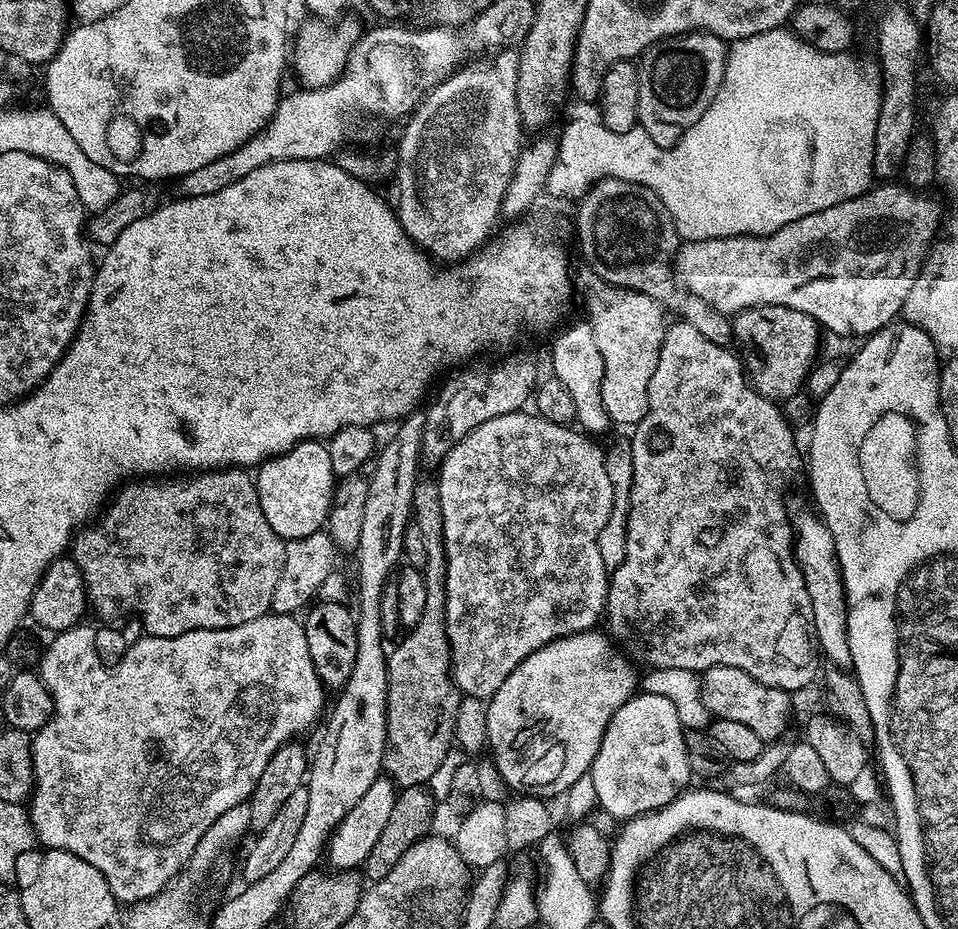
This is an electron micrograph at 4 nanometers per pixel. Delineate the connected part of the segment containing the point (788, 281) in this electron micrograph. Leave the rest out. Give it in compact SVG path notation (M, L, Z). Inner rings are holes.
M872 186L869 187L868 191L864 192L861 196L854 197L853 200L847 200L846 202L838 202L838 206L830 206L830 210L818 210L814 214L806 214L806 218L798 218L798 222L790 222L786 226L782 226L782 230L778 230L777 232L770 233L769 236L731 236L730 238L714 238L713 240L689 240L687 242L681 243L680 247L676 249L674 253L674 276L678 281L679 287L690 293L691 296L697 296L698 298L702 298L702 302L706 302L710 307L714 310L718 310L719 312L723 312L725 314L735 314L743 310L743 308L753 308L754 306L762 306L765 304L766 306L790 306L794 310L802 310L806 314L810 314L816 319L816 323L823 326L825 329L828 328L833 332L836 336L860 336L859 338L867 338L872 335L873 332L877 332L878 329L883 328L885 324L895 321L897 317L901 315L904 311L904 303L906 302L906 294L910 294L910 286L920 273L920 265L924 263L924 259L926 257L926 253L928 252L930 245L932 244L934 237L941 231L942 228L942 214L940 216L940 204L936 200L931 200L928 196L916 196L915 187L912 186L904 186L908 188L888 188L892 186ZM824 244L856 244L852 248L852 253L848 256L848 261L845 262L844 265L839 268L836 264L831 264L830 261L824 257Z

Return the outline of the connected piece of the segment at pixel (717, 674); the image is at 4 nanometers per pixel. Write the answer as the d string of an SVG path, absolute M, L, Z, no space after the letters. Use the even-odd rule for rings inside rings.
M714 666L700 676L700 700L715 719L730 718L730 722L742 722L765 742L776 742L783 737L780 735L792 712L793 697L774 686L766 686L750 678L750 674L734 666Z

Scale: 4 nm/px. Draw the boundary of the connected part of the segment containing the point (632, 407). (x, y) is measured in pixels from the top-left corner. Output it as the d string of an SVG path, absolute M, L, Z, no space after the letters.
M577 261L570 270L572 287L584 295L584 308L588 311L586 323L594 330L598 354L602 354L602 403L613 425L635 426L648 413L648 391L658 354L662 350L666 327L665 309L660 301L629 288L615 288L610 282L598 278L589 264Z

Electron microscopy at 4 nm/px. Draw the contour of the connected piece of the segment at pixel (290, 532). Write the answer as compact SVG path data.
M301 442L281 456L264 461L259 465L255 481L258 498L262 502L262 514L266 514L270 530L274 530L281 540L306 538L306 534L314 534L325 527L331 508L334 477L330 454L323 443Z

